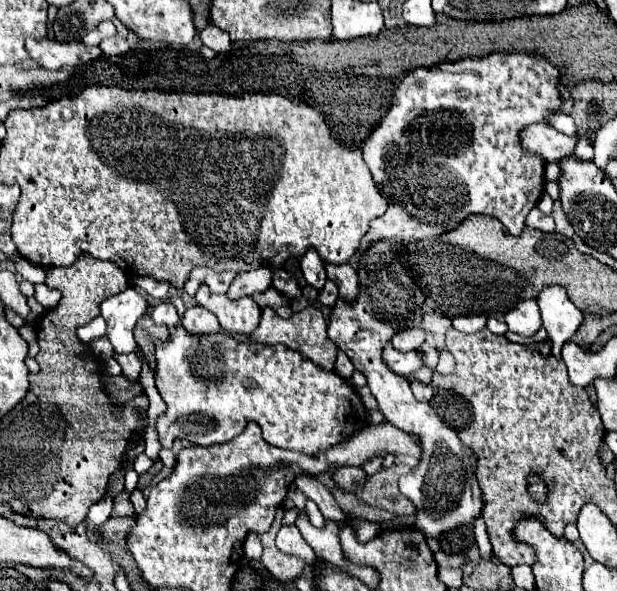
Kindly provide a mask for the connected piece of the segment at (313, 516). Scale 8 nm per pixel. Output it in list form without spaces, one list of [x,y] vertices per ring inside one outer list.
[[[310,499],[306,501],[305,505],[306,514],[310,520],[310,522],[317,528],[322,528],[326,520],[324,519],[323,515],[321,514],[318,506]]]

